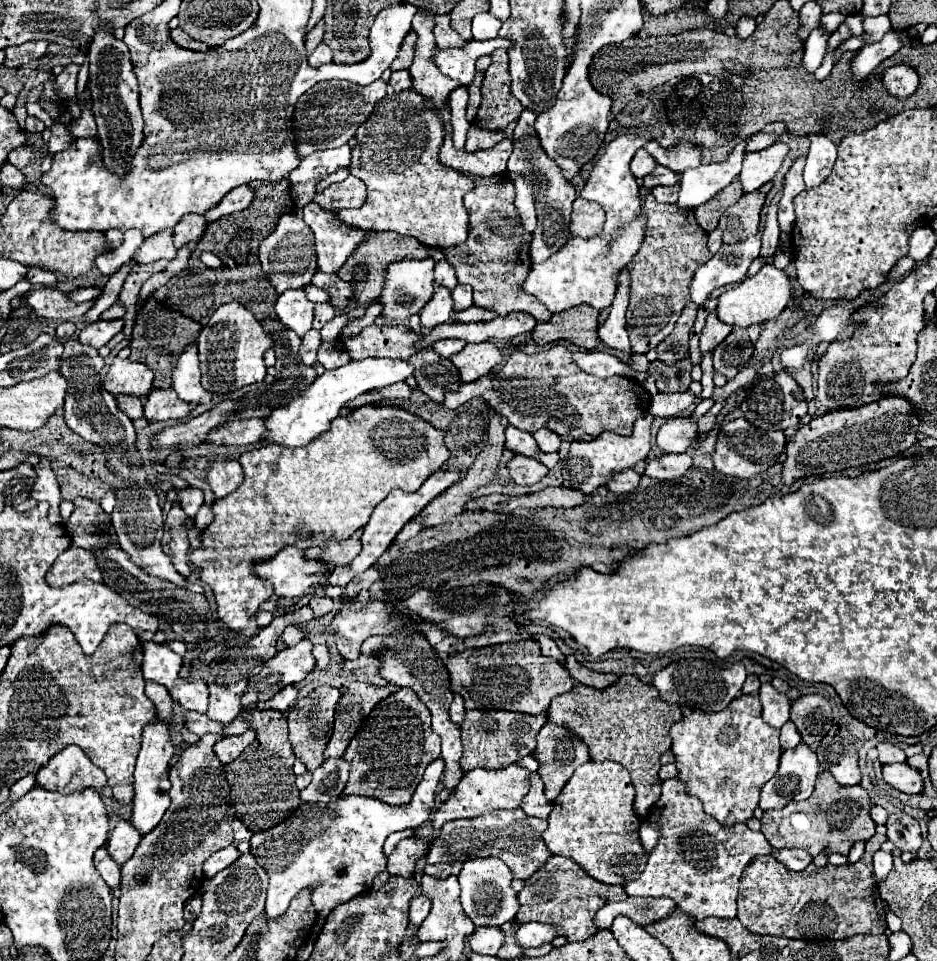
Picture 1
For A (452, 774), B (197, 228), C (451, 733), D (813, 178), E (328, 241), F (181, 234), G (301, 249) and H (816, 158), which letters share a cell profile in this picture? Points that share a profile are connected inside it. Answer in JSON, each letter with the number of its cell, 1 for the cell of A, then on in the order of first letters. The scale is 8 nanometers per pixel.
{"A":1,"B":2,"C":1,"D":3,"E":4,"F":2,"G":5,"H":3}

